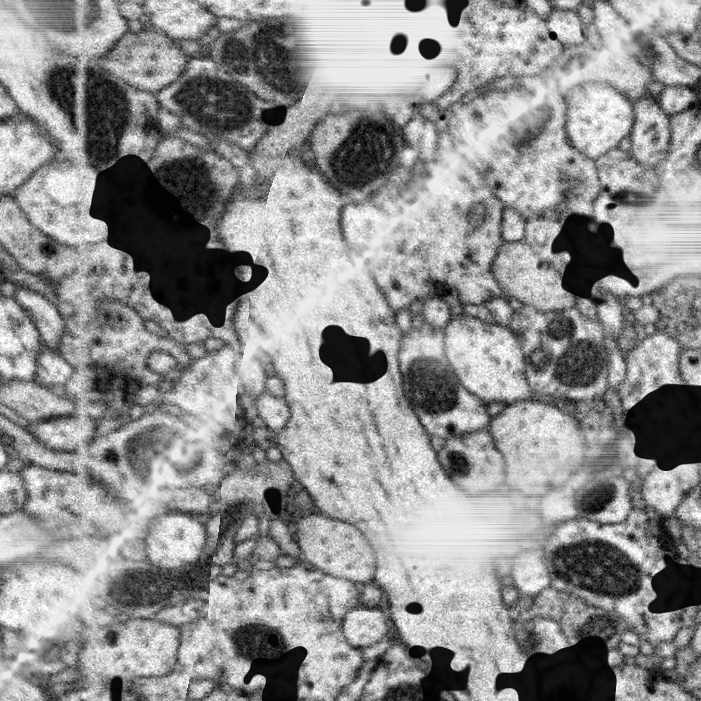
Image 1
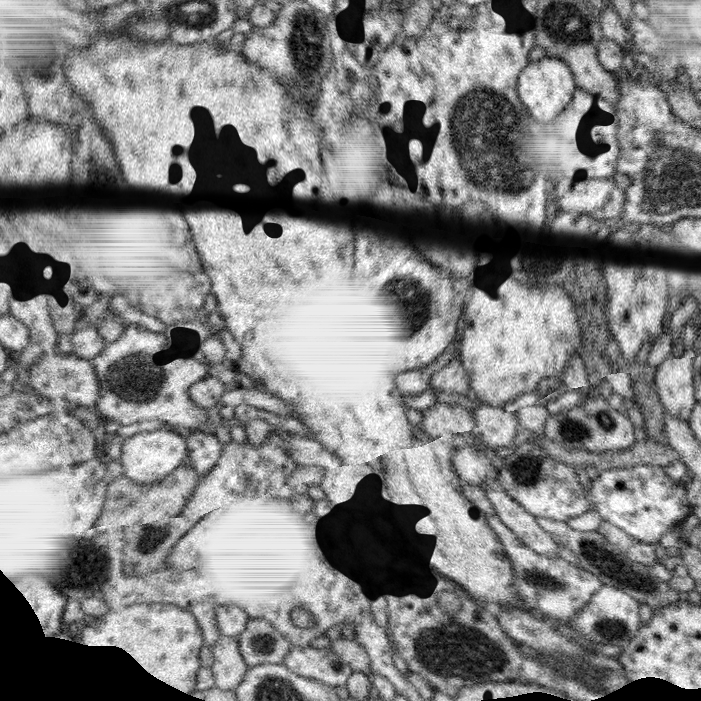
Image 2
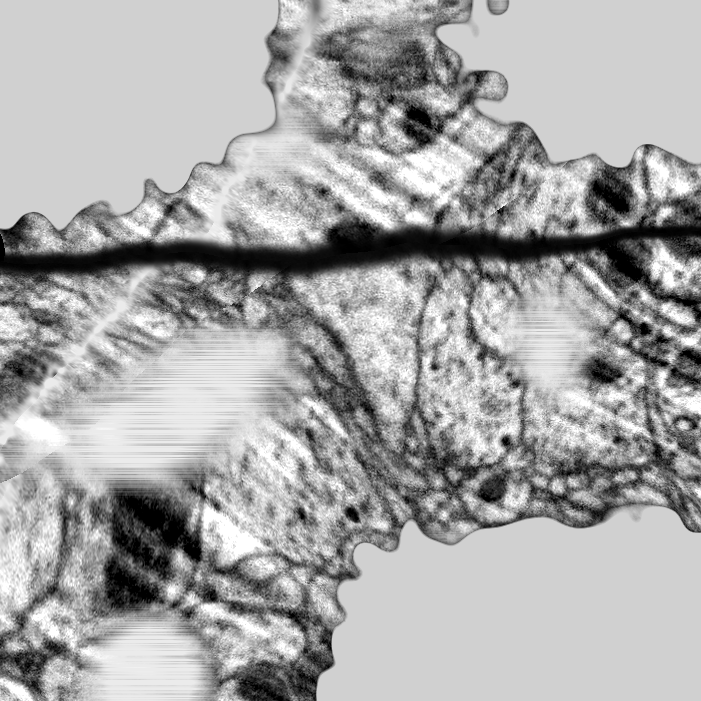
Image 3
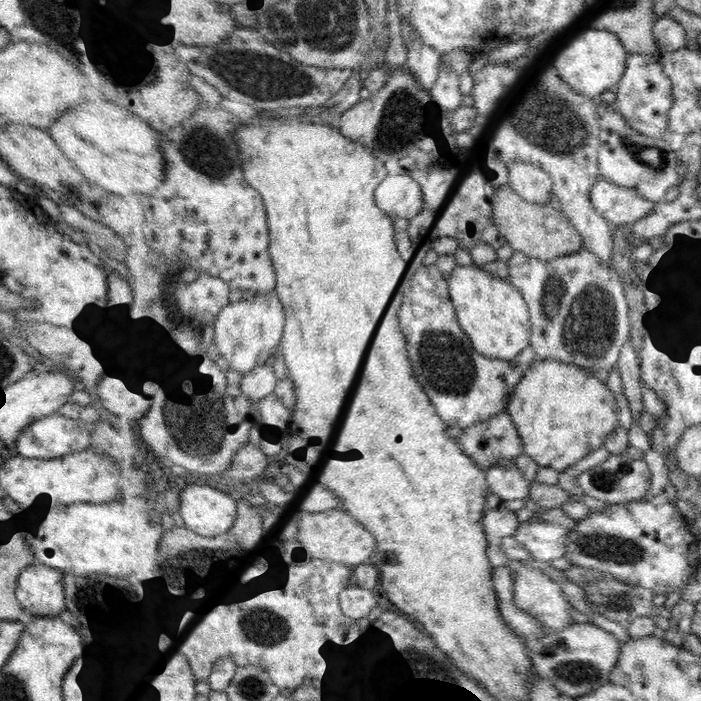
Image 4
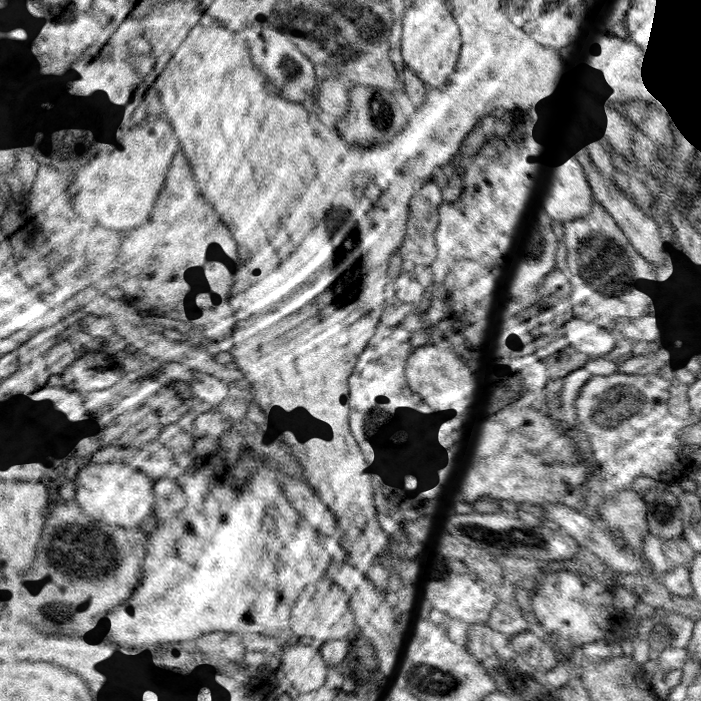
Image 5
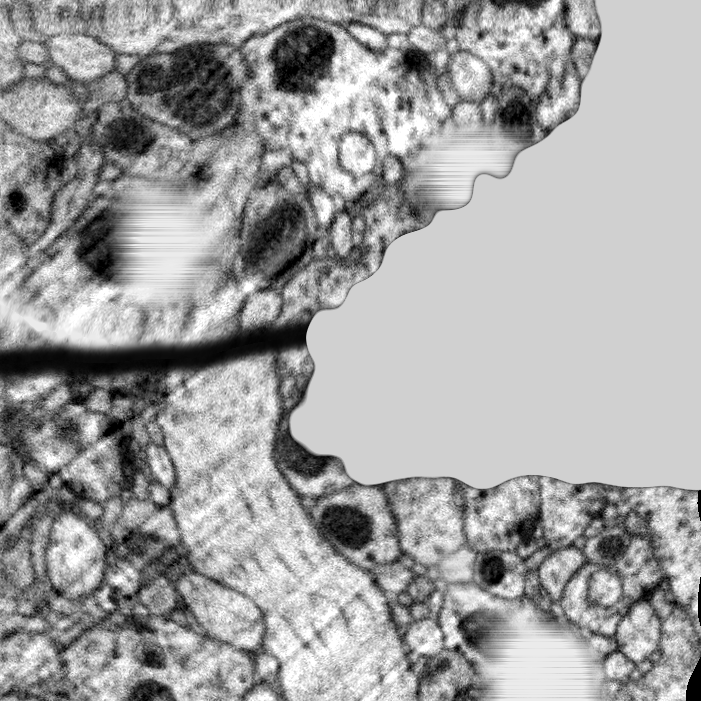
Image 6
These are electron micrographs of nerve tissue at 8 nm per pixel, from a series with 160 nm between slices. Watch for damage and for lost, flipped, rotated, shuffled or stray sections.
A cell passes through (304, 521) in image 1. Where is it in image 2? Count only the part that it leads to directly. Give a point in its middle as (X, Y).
(350, 483)

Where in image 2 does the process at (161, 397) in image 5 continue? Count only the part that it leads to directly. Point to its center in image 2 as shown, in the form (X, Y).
(140, 385)

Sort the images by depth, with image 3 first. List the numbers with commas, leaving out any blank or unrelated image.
3, 5, 2, 4, 1, 6

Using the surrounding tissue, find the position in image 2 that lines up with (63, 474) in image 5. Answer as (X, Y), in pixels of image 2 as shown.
(115, 442)

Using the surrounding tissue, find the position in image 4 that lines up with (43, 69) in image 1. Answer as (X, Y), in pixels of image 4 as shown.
(43, 2)

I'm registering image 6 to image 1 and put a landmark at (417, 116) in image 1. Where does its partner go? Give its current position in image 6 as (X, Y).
(335, 195)

